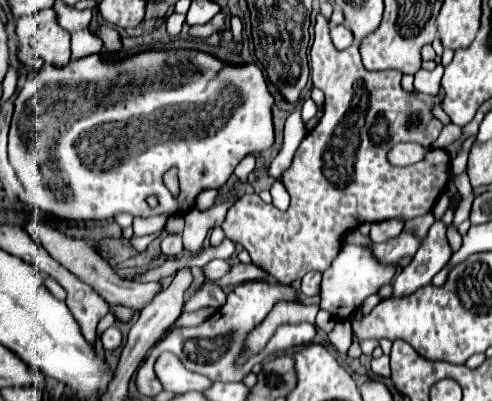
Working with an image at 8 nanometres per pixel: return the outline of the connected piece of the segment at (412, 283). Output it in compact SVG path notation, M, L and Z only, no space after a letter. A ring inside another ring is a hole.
M444 193L440 195L440 199L436 201L436 207L432 209L436 215L436 223L430 227L428 235L422 239L418 253L412 257L412 263L404 267L402 273L396 277L396 281L392 283L394 299L408 297L416 289L428 285L430 279L444 267L444 263L448 263L452 249L446 241L446 227L440 221L440 217L444 215L448 207L450 207L450 197Z

